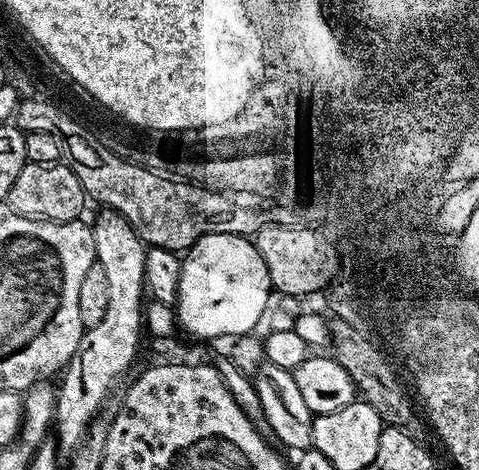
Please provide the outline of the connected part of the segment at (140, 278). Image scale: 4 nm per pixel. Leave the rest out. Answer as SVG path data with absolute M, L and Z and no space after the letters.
M103 210L100 213L91 224L91 233L95 243L96 261L105 269L105 278L109 282L109 306L105 309L105 319L99 325L84 331L73 358L62 373L63 381L58 381L57 384L53 426L59 434L58 447L63 450L76 448L87 435L87 427L95 421L100 412L104 411L106 404L103 403L106 402L111 387L126 374L139 352L139 331L142 333L145 328L145 258L148 245L143 243L142 238L136 234L131 223L121 213L110 210Z

